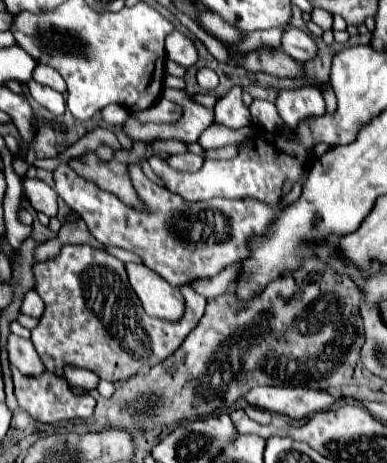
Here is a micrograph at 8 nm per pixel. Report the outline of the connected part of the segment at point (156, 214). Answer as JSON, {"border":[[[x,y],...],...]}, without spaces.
{"border":[[[59,163],[53,171],[53,179],[57,195],[87,223],[91,235],[99,243],[137,253],[147,267],[175,287],[187,285],[201,277],[213,277],[227,265],[241,263],[245,257],[249,257],[249,239],[255,235],[265,235],[283,207],[265,205],[251,197],[189,203],[147,179],[139,165],[131,165],[129,173],[133,187],[149,207],[149,213],[133,211],[113,193],[107,193],[95,183],[75,175],[69,163]]]}

